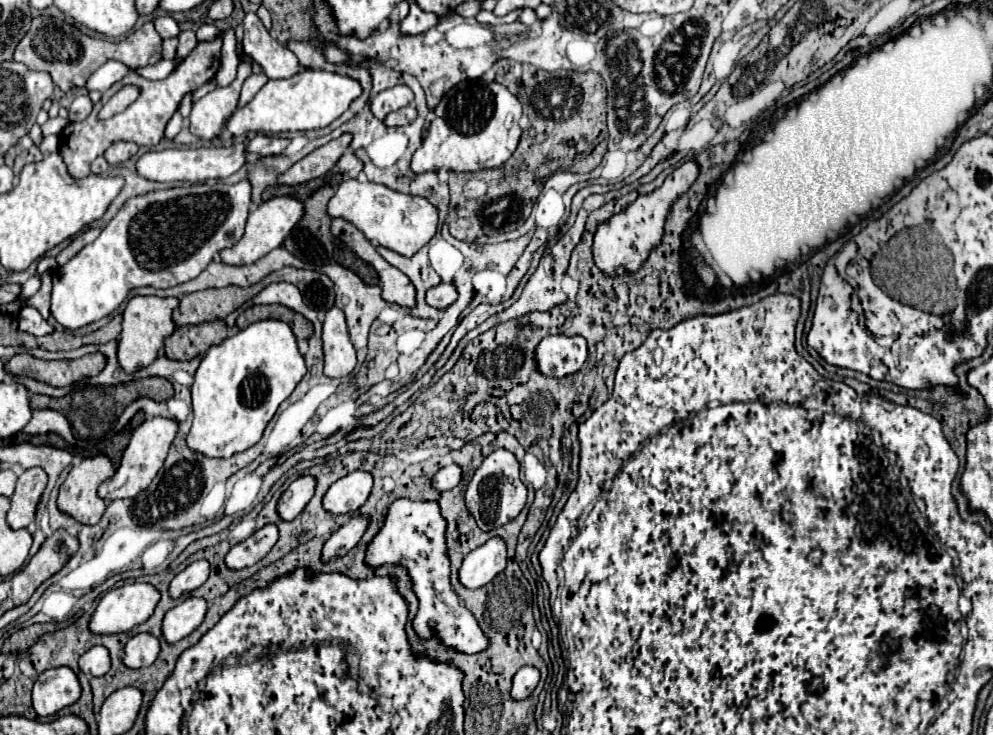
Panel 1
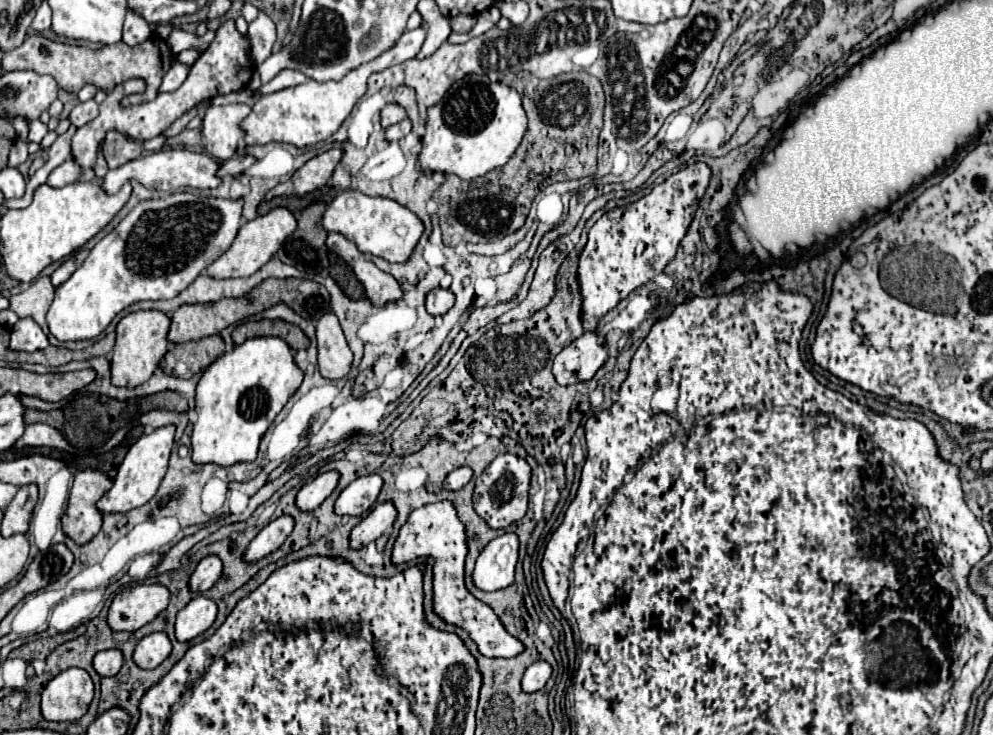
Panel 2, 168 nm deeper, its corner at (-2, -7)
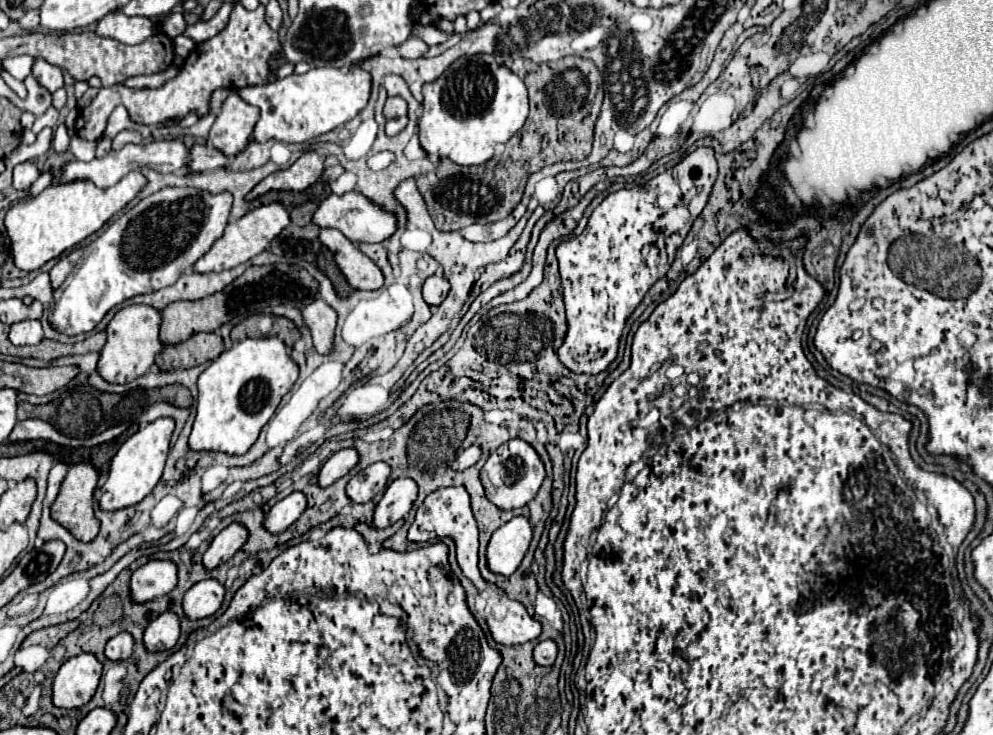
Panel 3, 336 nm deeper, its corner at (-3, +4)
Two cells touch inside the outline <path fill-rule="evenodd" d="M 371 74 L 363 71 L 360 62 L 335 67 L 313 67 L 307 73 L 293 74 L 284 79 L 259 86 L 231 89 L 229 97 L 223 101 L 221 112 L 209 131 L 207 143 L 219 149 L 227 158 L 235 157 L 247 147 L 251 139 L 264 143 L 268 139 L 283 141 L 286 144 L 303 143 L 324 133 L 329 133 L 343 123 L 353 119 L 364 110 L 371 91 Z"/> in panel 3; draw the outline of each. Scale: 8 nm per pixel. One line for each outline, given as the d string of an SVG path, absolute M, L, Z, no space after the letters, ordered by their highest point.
M355 62L340 68L313 67L307 73L289 75L259 86L242 87L238 92L245 103L260 110L252 139L261 143L272 139L299 144L333 131L364 110L370 98L371 78L369 72L363 71L360 62Z
M231 89L230 92L221 105L221 112L216 116L206 141L227 158L235 157L247 147L260 118L258 107L245 103L238 90Z

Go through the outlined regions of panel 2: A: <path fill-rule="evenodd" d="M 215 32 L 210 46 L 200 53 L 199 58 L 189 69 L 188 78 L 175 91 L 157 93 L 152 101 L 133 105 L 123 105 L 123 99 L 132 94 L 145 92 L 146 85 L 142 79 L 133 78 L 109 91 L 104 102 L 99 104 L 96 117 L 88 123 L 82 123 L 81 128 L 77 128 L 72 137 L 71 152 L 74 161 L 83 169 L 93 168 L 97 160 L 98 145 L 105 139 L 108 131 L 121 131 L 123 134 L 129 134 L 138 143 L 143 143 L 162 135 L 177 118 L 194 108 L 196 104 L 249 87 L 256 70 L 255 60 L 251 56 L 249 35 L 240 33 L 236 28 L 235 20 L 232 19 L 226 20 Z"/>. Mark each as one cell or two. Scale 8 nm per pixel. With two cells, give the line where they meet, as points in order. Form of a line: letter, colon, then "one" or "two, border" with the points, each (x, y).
A: one

